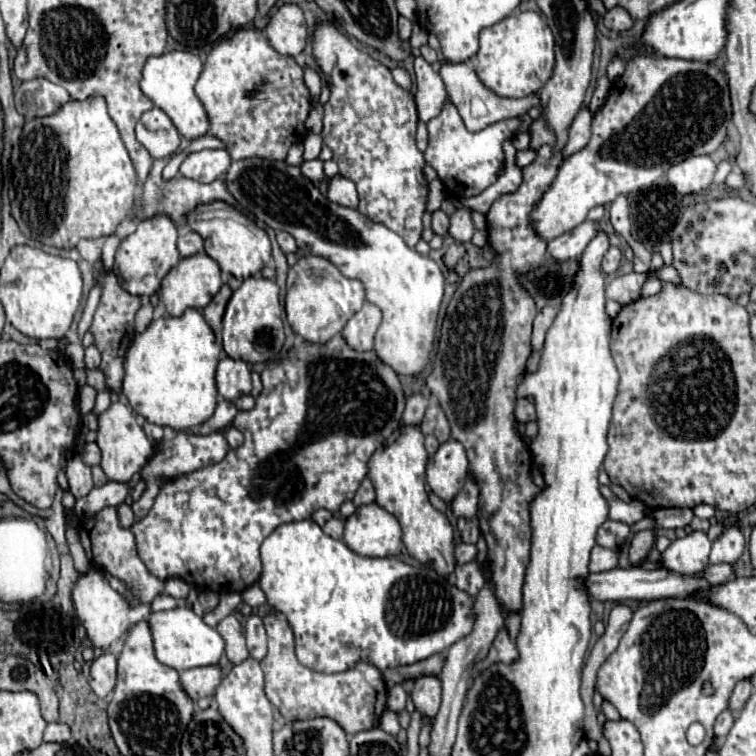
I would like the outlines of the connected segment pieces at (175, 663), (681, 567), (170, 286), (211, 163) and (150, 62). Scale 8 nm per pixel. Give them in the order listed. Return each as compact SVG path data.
M175 607L171 611L151 613L147 617L153 645L155 645L155 657L159 663L173 667L177 671L185 671L191 667L203 667L203 665L217 665L219 657L223 655L223 637L217 633L217 629L209 627L193 609L189 607Z
M693 531L683 539L675 539L661 555L661 565L675 573L699 575L709 563L711 541L703 531Z
M197 253L193 257L181 259L179 265L175 265L167 273L167 277L163 279L163 285L161 285L161 301L165 303L165 309L171 317L181 317L185 313L185 309L189 309L189 307L203 309L213 299L213 295L221 289L221 285L223 285L223 281L219 275L219 265L205 253Z
M203 149L203 151L191 153L183 161L179 175L189 177L193 181L211 183L211 181L223 179L229 165L231 165L231 157L227 149Z
M169 51L159 57L149 57L143 69L141 91L155 103L155 107L163 109L169 115L169 119L185 139L197 139L209 131L209 117L203 109L203 103L193 91L201 71L201 59L189 51Z

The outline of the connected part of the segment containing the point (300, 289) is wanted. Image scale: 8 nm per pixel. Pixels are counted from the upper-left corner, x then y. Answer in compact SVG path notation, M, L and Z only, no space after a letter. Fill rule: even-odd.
M305 255L293 267L287 277L287 321L297 335L309 343L327 343L333 335L341 333L345 323L363 307L365 287L357 279L347 279L325 257Z

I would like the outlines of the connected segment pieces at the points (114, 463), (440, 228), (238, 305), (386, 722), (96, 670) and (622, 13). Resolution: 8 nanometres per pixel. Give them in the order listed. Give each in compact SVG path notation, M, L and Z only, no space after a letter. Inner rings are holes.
M111 403L111 407L99 415L99 429L97 429L97 445L103 453L101 467L109 481L127 483L145 463L147 457L153 453L153 443L145 437L141 425L137 423L137 415L125 403Z
M435 211L433 213L433 231L441 237L447 235L447 229L449 229L449 215L445 211Z
M249 277L243 285L233 291L225 317L223 317L223 349L231 359L241 359L247 363L271 361L279 355L285 341L283 321L281 321L281 303L279 287L271 279Z
M393 713L393 715L383 715L381 717L381 729L385 729L387 733L391 733L391 735L397 735L399 733L399 729L401 729L401 725L399 725L399 717Z
M103 653L101 657L93 659L89 673L89 685L93 693L105 699L115 689L115 681L117 681L117 659L111 653Z
M615 7L615 9L607 11L605 17L603 17L603 23L605 23L607 29L617 31L617 33L629 31L629 29L633 27L633 19L631 19L629 13L627 13L625 9L621 9L621 7Z

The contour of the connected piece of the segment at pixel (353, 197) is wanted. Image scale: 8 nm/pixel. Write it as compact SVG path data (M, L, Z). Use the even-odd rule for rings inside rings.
M335 175L333 179L329 179L329 191L327 191L327 197L337 203L337 205L343 205L343 207L351 207L351 209L357 209L359 205L359 195L357 195L357 189L355 189L355 183L341 177L341 175Z

